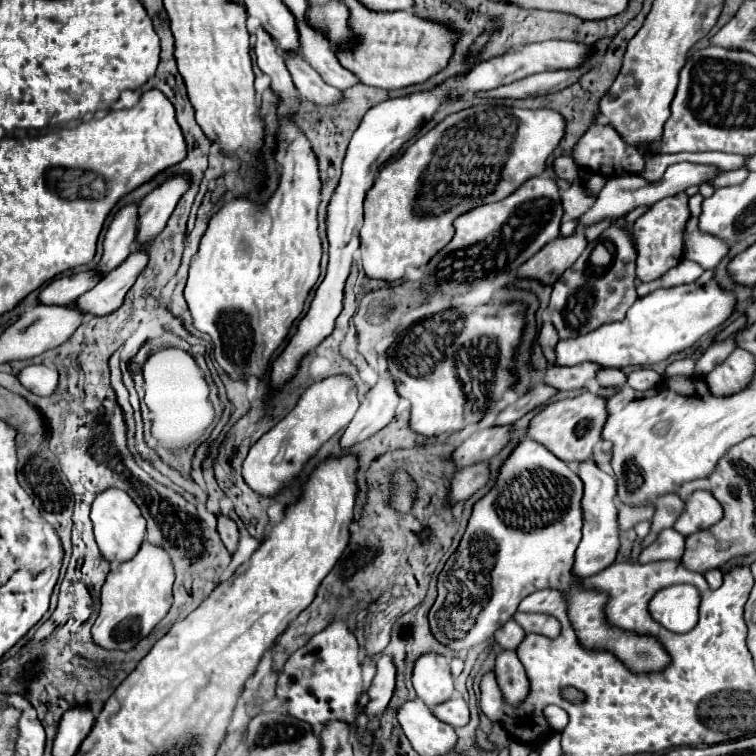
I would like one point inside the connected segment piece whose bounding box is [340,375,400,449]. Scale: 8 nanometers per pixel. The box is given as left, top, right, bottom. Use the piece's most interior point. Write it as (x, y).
(377, 409)

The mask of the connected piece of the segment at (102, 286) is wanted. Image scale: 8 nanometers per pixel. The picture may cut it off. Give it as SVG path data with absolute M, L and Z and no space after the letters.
M134 249L130 257L112 273L102 277L90 291L86 291L74 305L82 309L86 315L94 317L104 317L114 313L116 309L122 307L122 301L128 293L128 289L134 285L136 277L144 271L148 263L148 255L142 249Z

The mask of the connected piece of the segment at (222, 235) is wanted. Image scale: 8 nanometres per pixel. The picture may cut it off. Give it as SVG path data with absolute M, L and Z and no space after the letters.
M260 27L256 33L256 62L260 71L270 75L272 91L278 97L278 123L280 129L276 133L274 145L274 161L280 171L278 189L270 195L266 203L254 203L246 197L236 197L228 201L218 213L212 215L200 245L198 253L190 263L188 283L184 289L186 303L194 317L194 325L198 331L208 333L214 343L214 355L218 365L232 379L248 379L250 375L262 377L264 365L268 365L272 357L272 349L278 349L286 339L292 323L300 317L304 309L304 301L320 277L320 259L322 259L322 241L318 235L318 207L320 207L320 171L318 157L312 153L312 145L294 123L294 115L300 109L300 97L292 83L292 77L286 69L286 63L276 51L271 35Z

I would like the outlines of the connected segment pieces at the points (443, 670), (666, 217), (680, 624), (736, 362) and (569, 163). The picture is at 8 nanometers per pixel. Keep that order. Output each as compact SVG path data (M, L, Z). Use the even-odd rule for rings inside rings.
M424 653L414 663L412 685L416 695L428 705L440 705L454 695L452 673L446 655L440 653Z
M678 193L674 197L666 197L654 203L644 215L636 219L630 231L634 237L634 245L636 245L636 277L640 281L654 281L680 263L682 237L684 237L684 227L686 227L688 217L690 217L688 195Z
M672 585L652 599L652 617L674 633L686 633L698 623L700 595L692 585Z
M734 349L734 353L722 363L718 365L708 377L706 377L706 385L710 387L710 393L714 393L716 397L730 397L732 393L740 393L754 377L754 355L744 351L744 349Z
M560 155L552 161L552 167L554 167L554 173L562 179L566 179L568 183L574 183L578 177L580 177L580 171L578 171L578 165L574 163L572 157L566 157L566 155Z

